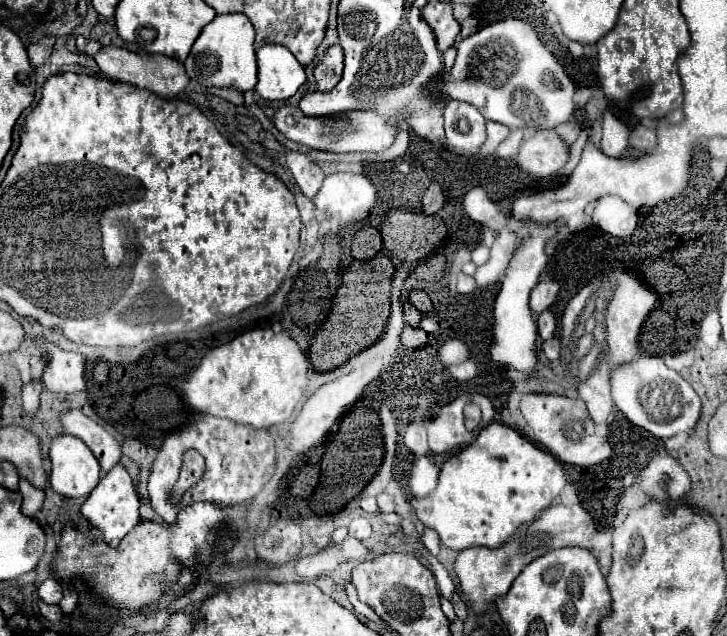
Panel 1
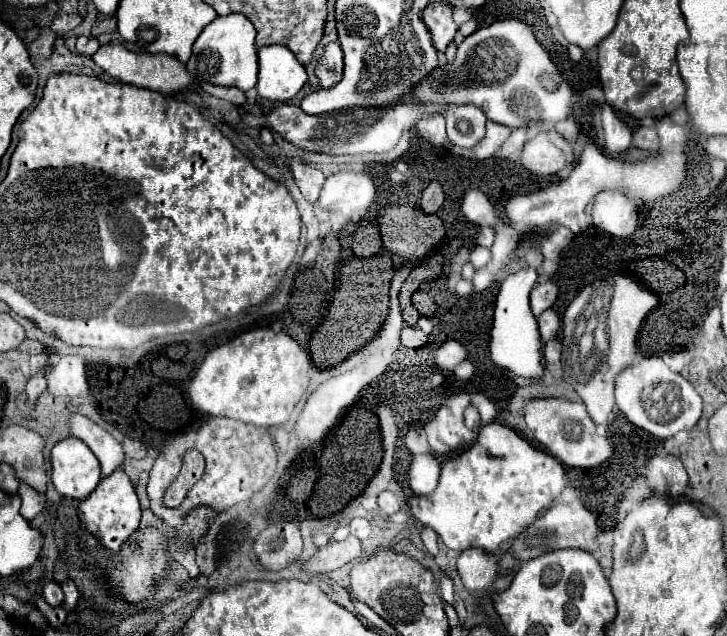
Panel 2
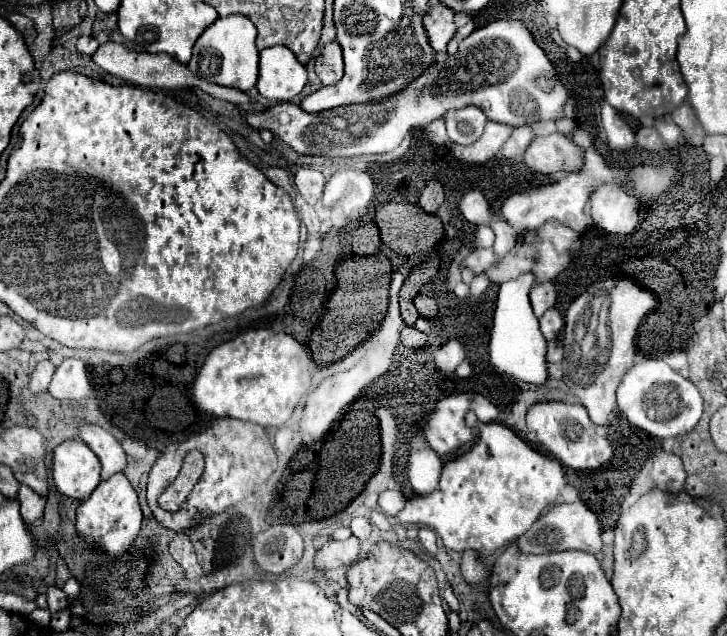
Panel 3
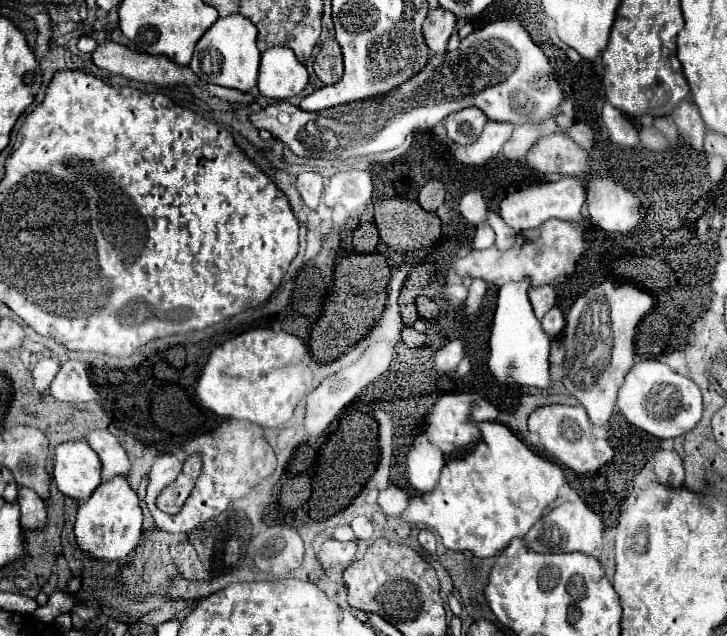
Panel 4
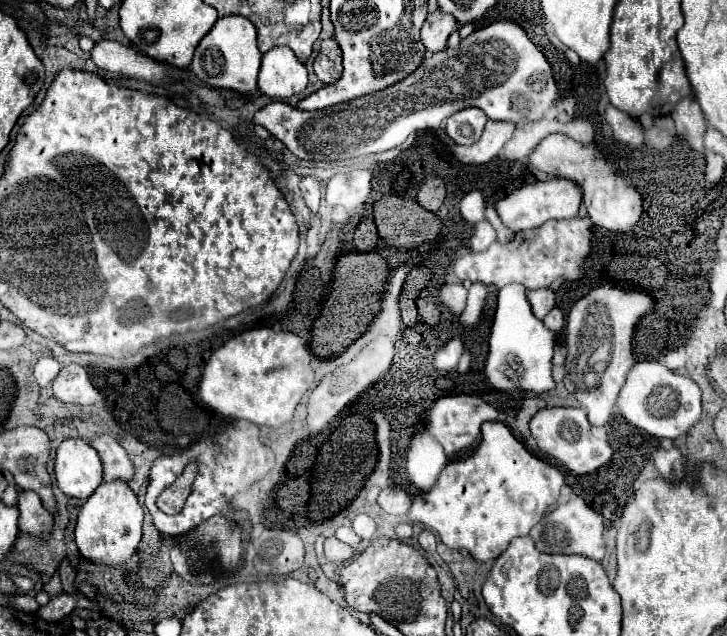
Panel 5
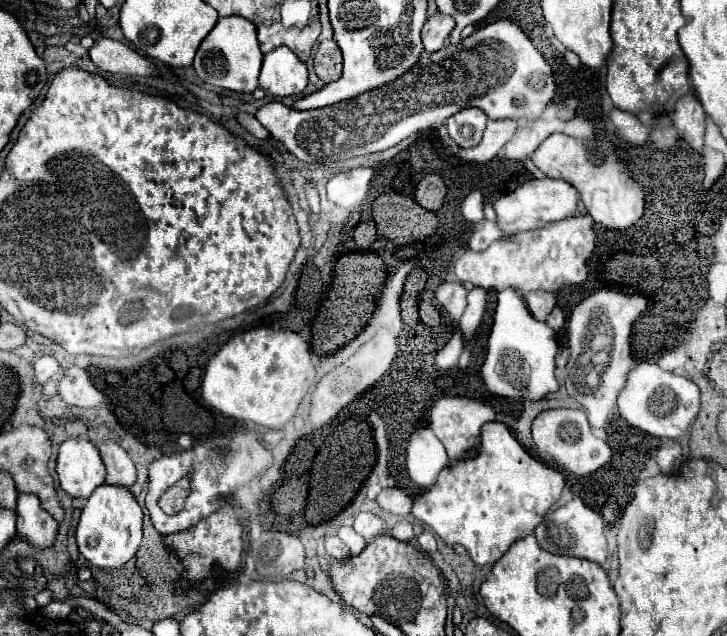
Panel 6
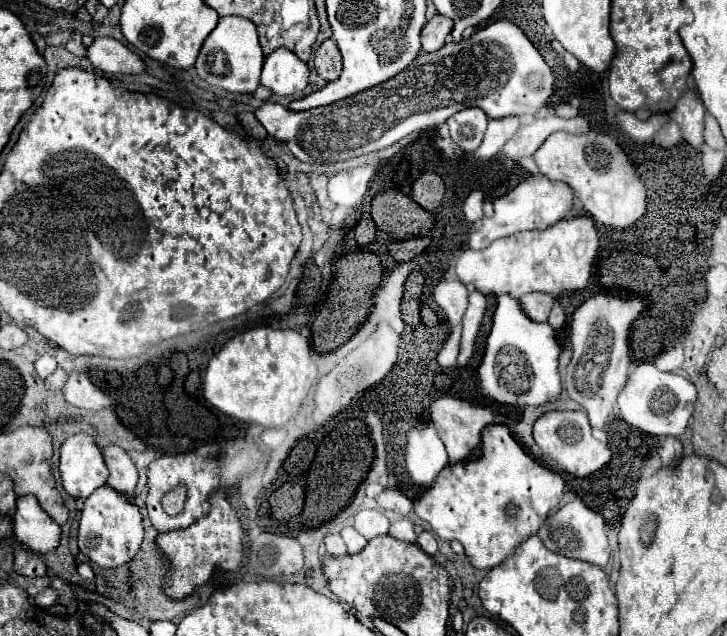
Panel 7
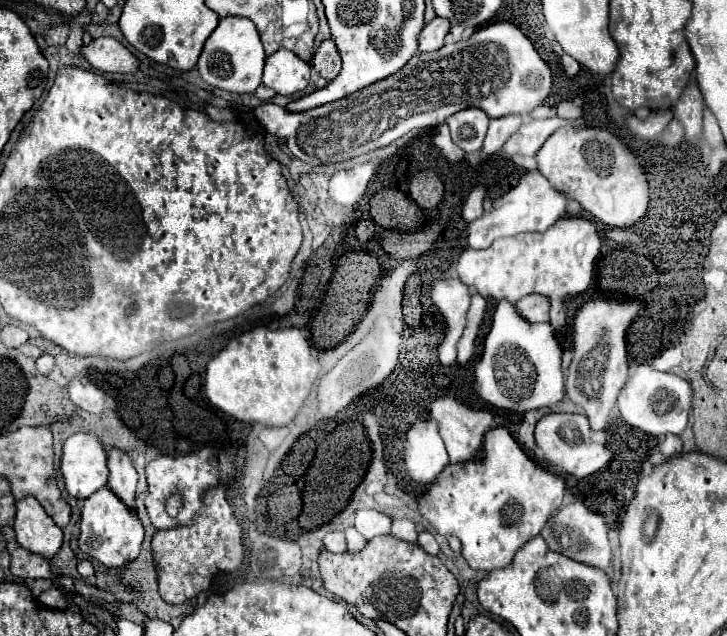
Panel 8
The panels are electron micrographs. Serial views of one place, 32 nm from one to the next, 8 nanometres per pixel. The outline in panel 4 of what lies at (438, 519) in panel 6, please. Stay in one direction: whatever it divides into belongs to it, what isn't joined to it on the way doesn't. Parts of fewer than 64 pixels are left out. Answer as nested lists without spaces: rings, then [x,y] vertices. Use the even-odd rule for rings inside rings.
[[[482,422],[482,438],[472,454],[464,458],[450,460],[432,492],[412,498],[404,518],[412,524],[424,524],[440,534],[442,544],[450,550],[472,552],[476,558],[492,558],[500,554],[512,538],[524,536],[544,514],[544,510],[554,504],[558,490],[564,484],[564,472],[558,464],[534,454],[522,440],[518,440],[500,422]]]

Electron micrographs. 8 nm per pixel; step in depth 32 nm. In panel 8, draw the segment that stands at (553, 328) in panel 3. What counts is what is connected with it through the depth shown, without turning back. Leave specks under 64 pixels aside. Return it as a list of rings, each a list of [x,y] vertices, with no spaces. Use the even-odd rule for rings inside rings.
[[[562,218],[556,224],[552,224],[542,234],[518,234],[514,238],[498,238],[490,248],[486,250],[474,250],[466,248],[458,258],[458,274],[460,280],[466,286],[474,286],[480,296],[494,298],[494,300],[508,300],[514,302],[518,296],[526,294],[542,294],[550,300],[550,324],[555,330],[566,326],[566,300],[570,296],[582,294],[592,284],[594,276],[594,260],[600,254],[600,238],[592,222],[582,218]]]

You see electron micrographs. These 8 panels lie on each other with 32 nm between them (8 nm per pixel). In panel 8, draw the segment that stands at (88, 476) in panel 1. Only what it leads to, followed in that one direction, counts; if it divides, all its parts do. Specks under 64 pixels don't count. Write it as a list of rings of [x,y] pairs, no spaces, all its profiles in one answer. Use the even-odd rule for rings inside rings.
[[[74,434],[64,442],[62,476],[72,498],[88,498],[108,482],[106,448],[94,434]]]

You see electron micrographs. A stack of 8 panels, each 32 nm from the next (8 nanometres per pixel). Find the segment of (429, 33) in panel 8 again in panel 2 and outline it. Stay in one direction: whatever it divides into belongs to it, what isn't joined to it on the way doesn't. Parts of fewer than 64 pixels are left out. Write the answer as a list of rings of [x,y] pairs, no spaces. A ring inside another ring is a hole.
[[[444,2],[428,4],[422,18],[424,18],[424,24],[426,24],[428,32],[432,34],[434,48],[438,52],[444,52],[446,46],[454,40],[456,30],[458,30],[458,26],[452,20],[452,8],[446,6]]]

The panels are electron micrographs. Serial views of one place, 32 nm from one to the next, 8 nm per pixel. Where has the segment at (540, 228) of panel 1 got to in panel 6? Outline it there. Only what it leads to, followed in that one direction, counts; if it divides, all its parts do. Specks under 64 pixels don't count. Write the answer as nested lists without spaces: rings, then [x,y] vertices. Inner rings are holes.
[[[502,290],[498,294],[498,306],[494,314],[492,332],[488,338],[486,360],[480,368],[486,390],[492,396],[518,400],[518,402],[544,400],[548,394],[554,394],[560,388],[554,374],[556,354],[558,354],[558,344],[554,340],[554,330],[546,322],[538,322],[530,318],[526,304],[522,302],[522,296],[516,290]]]

